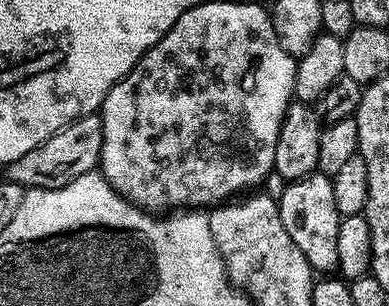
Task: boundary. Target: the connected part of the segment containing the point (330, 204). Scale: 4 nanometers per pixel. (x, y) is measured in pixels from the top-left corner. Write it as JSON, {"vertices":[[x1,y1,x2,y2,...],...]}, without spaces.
{"vertices":[[313,172,287,183,278,199,278,214,284,230,300,248,313,271,333,271,337,267,336,234,339,232,341,216,335,208,334,183,331,177]]}

